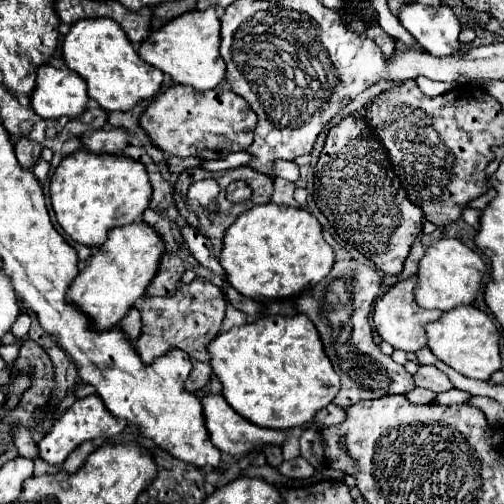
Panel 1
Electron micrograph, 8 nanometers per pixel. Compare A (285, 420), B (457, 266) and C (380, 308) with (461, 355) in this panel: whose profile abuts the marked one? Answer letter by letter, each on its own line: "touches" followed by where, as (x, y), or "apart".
A: apart
B: touches (457, 306)
C: touches (426, 325)

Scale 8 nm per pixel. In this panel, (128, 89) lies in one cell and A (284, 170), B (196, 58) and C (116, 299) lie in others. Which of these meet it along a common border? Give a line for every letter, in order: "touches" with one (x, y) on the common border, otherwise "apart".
A: apart
B: touches (148, 62)
C: apart

